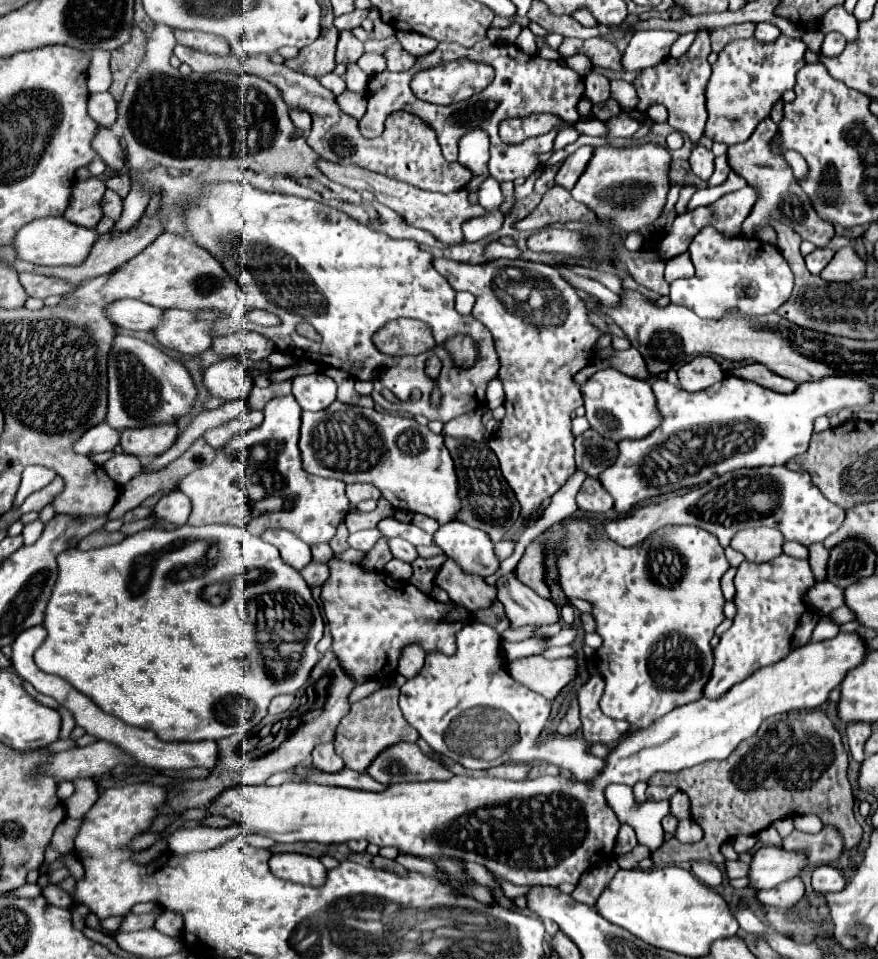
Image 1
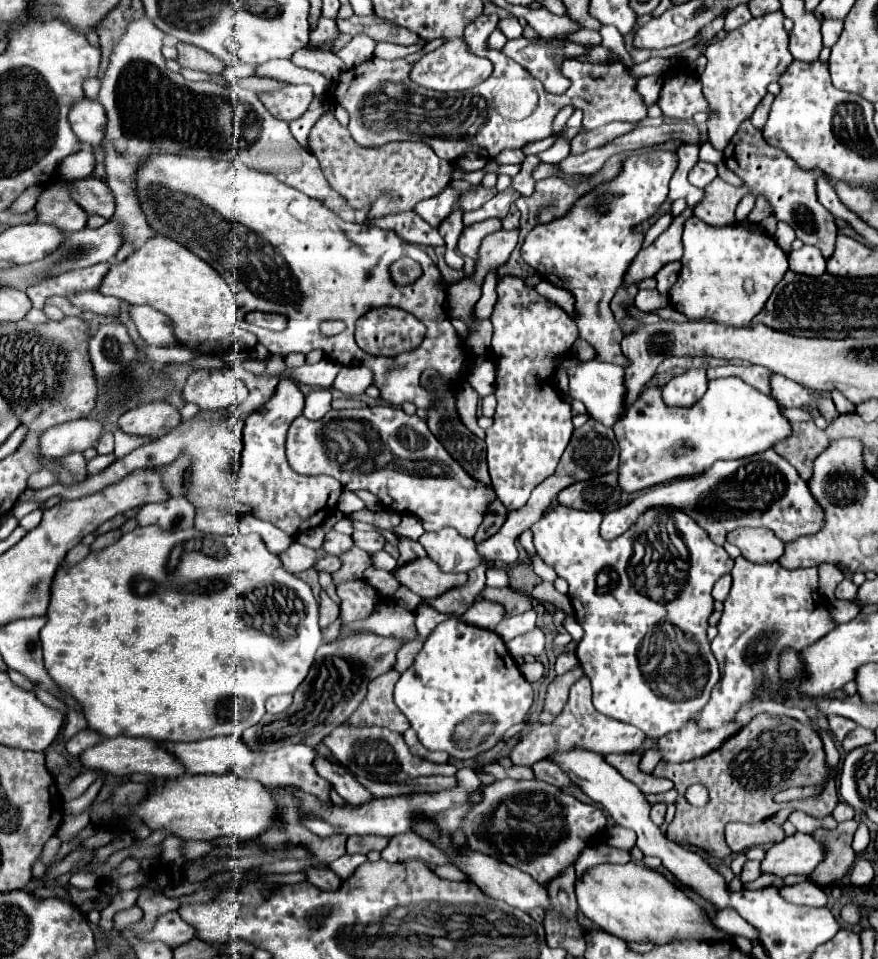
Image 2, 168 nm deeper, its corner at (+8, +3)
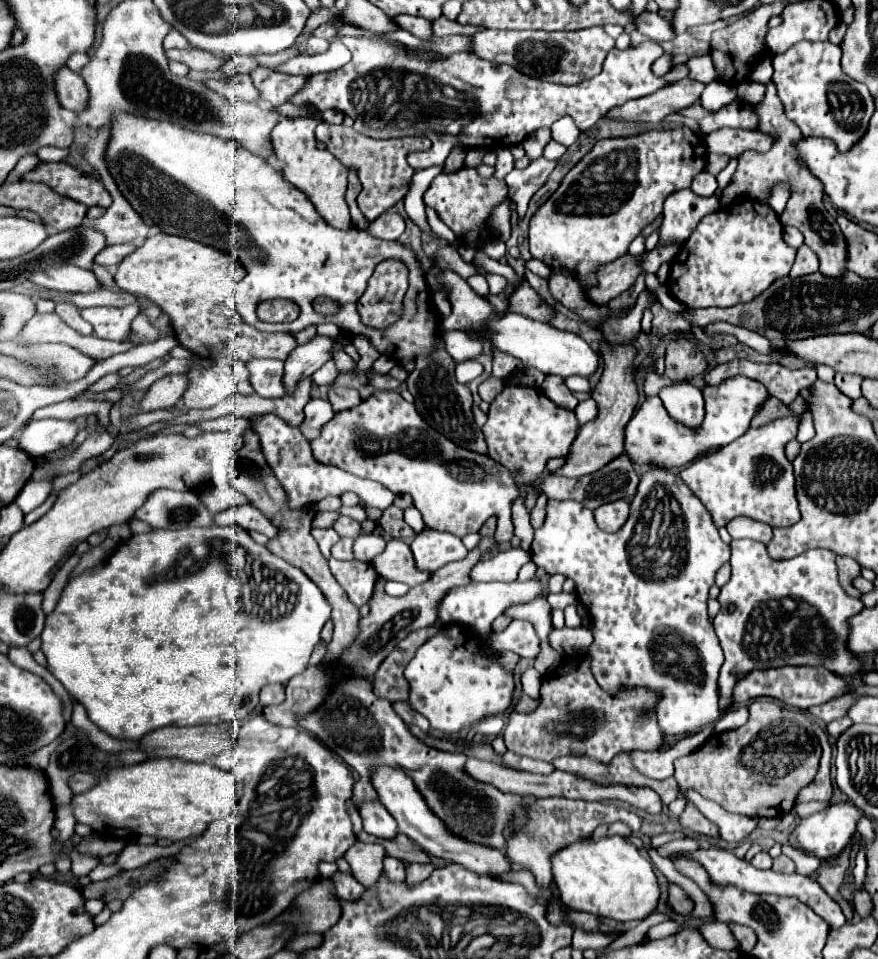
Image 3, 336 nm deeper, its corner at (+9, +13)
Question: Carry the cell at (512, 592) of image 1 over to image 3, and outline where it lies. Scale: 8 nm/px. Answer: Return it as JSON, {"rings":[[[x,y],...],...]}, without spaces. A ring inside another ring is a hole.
{"rings":[[[436,529],[420,531],[412,539],[410,547],[414,553],[416,565],[422,571],[430,571],[430,573],[444,567],[450,561],[464,559],[464,555],[468,553],[460,537],[448,531],[436,531]]]}

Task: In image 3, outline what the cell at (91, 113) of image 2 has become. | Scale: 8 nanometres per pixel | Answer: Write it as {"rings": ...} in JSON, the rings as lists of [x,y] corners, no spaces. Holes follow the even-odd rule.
{"rings":[[[68,67],[56,73],[56,93],[64,109],[72,113],[82,113],[88,107],[88,87],[84,79]]]}

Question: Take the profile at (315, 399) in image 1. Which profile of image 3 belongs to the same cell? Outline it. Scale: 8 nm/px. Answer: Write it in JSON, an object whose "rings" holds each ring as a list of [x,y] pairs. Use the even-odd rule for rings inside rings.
{"rings":[[[310,399],[304,407],[304,415],[306,415],[306,419],[304,419],[304,427],[300,431],[304,433],[306,439],[314,439],[318,435],[320,427],[324,423],[328,423],[328,419],[332,419],[334,409],[324,399]]]}

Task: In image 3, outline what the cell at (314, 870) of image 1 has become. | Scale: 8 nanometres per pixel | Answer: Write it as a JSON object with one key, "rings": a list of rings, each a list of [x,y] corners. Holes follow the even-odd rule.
{"rings":[[[336,871],[330,881],[334,883],[336,887],[336,893],[342,897],[342,899],[358,899],[360,897],[360,891],[364,891],[364,887],[348,873],[342,873],[342,871]]]}

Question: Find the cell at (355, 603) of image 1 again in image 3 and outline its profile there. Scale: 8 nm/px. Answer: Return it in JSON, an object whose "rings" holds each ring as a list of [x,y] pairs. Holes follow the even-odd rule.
{"rings":[[[332,557],[330,571],[356,607],[362,607],[370,601],[378,577],[372,565],[362,561],[338,561]]]}

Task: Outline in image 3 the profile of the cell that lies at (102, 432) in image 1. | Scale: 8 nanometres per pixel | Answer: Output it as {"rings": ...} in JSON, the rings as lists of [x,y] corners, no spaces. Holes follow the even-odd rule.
{"rings":[[[62,419],[32,421],[22,429],[20,447],[32,457],[42,457],[50,451],[70,445],[78,429],[80,427],[74,421],[62,421]]]}

